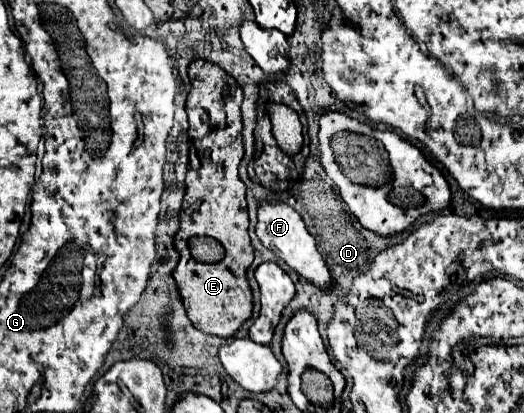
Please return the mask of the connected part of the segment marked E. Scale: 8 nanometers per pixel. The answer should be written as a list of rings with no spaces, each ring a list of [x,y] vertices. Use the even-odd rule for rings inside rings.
[[[193,61],[189,65],[191,91],[187,97],[189,137],[201,167],[187,171],[187,193],[181,205],[181,225],[175,235],[175,247],[181,255],[173,277],[191,323],[217,337],[231,339],[235,331],[253,313],[253,293],[247,281],[247,269],[253,263],[253,247],[247,235],[249,217],[245,201],[245,185],[239,179],[239,163],[245,155],[241,103],[243,91],[239,83],[221,67],[209,61]],[[193,235],[211,235],[225,247],[225,257],[219,263],[199,263],[191,257],[187,241]]]

